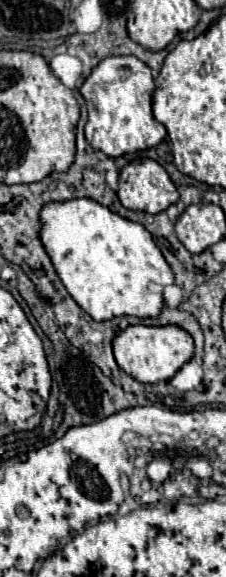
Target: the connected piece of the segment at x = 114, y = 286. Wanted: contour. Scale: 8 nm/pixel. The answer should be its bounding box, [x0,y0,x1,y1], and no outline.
[40,198,174,320]

